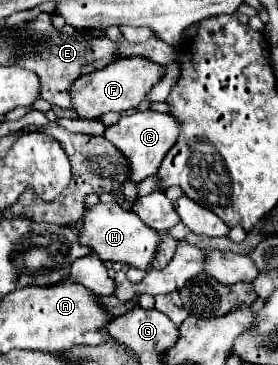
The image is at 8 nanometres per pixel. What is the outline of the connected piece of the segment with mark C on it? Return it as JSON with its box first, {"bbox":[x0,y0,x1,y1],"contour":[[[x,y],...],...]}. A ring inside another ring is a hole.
{"bbox":[103,111,179,183],"contour":[[[153,111],[121,115],[119,123],[107,127],[103,133],[103,137],[111,141],[119,149],[119,153],[123,153],[123,157],[127,157],[131,183],[139,183],[149,175],[157,173],[157,167],[161,165],[171,145],[177,141],[177,135],[179,135],[179,121],[167,113],[153,113]]]}

